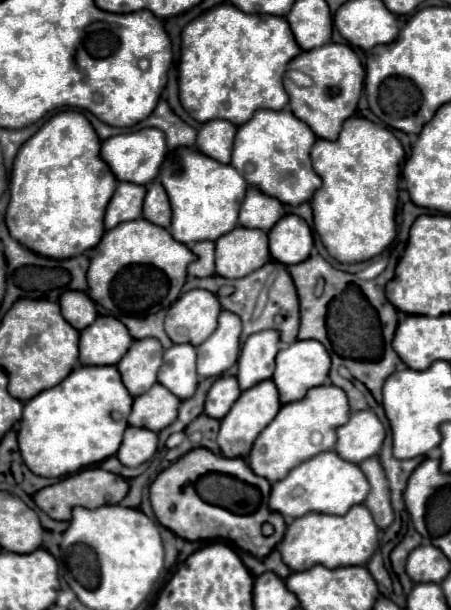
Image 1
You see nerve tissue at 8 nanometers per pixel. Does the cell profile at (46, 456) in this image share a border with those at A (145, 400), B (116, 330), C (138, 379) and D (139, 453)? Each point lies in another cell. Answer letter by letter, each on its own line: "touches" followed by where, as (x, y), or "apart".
A: touches (130, 412)
B: touches (97, 365)
C: touches (123, 382)
D: touches (121, 441)

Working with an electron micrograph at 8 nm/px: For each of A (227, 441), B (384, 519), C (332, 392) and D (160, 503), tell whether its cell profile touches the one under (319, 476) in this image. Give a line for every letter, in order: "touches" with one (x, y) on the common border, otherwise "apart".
A: apart
B: touches (367, 480)
C: touches (301, 462)
D: touches (269, 505)

